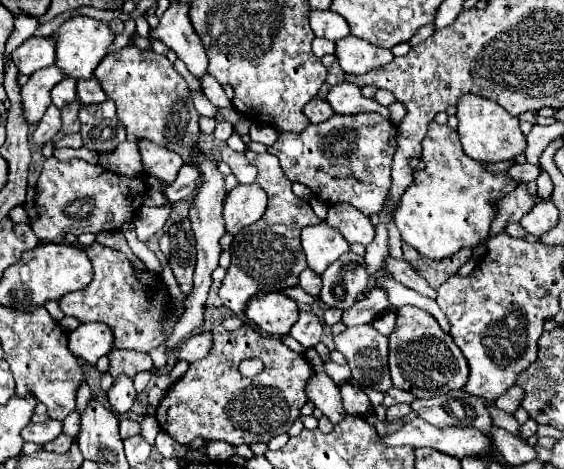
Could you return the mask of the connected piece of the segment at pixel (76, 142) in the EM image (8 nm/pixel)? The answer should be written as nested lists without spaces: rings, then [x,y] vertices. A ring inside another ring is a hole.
[[[76,133],[76,135],[68,135],[68,137],[62,137],[58,143],[54,143],[54,149],[60,149],[60,147],[72,147],[72,149],[82,147],[82,137],[80,137],[80,133]]]

